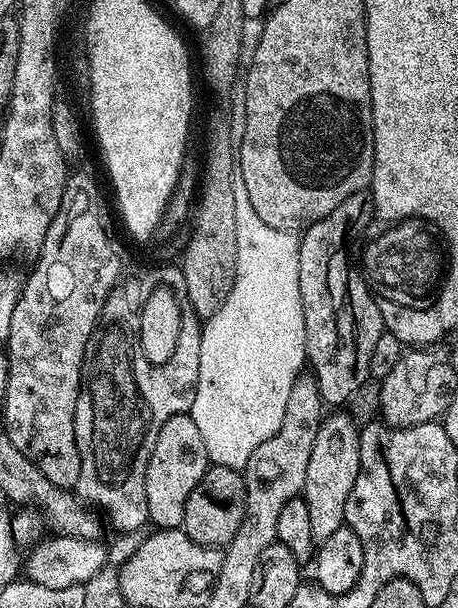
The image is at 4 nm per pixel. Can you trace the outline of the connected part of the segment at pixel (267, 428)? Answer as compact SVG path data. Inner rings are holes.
M238 172L233 176L233 208L237 216L235 278L227 298L202 323L197 392L189 413L193 424L197 424L201 431L201 440L205 440L208 459L214 465L242 471L253 451L281 428L289 392L305 366L307 337L299 291L300 235L290 230L269 228L261 216L253 212L253 204L249 204L249 194L245 192L245 180L241 180Z

